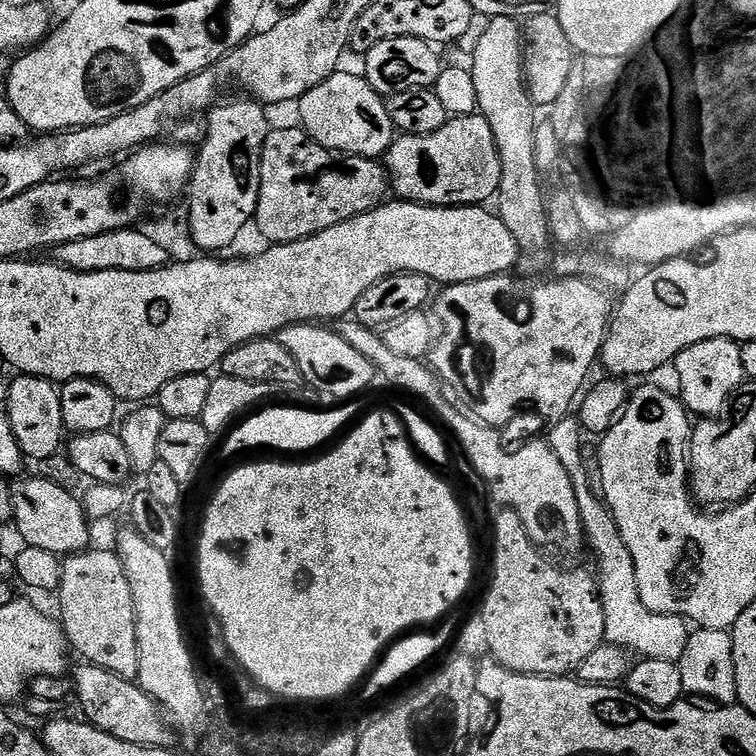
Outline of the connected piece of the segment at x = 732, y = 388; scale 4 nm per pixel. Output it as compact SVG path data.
M728 338L703 340L682 350L676 355L675 368L676 380L680 383L679 399L696 418L719 417L725 411L729 401L739 393L746 380L742 370L740 344Z

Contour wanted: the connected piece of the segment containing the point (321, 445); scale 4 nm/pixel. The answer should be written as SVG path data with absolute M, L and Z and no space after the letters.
M344 402L339 406L341 408L328 408L325 412L311 412L308 408L265 407L241 419L227 433L229 436L224 444L224 452L230 459L236 460L232 462L256 457L290 464L314 462L342 446L342 442L346 442L346 438L350 438L350 434L354 434L354 430L358 430L364 421L365 409L360 409L356 402Z

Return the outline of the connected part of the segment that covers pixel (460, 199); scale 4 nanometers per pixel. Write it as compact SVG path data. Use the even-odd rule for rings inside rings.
M479 114L475 116L457 116L449 118L442 126L442 130L436 130L434 134L422 134L421 136L409 136L407 134L397 135L392 141L386 153L386 175L390 181L390 188L393 193L401 200L408 200L411 204L425 204L431 208L458 208L461 206L484 206L489 202L488 199L495 197L500 190L502 182L502 162L498 154L498 146L494 138L494 130L490 130L490 122Z

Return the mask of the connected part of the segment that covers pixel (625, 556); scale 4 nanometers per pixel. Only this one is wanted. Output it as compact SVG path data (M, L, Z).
M565 418L557 421L551 428L550 434L547 433L546 439L548 445L554 450L554 454L558 456L558 460L562 462L567 474L570 475L571 485L574 486L574 494L578 501L578 514L582 522L582 530L586 537L587 547L596 551L596 564L600 567L598 571L598 583L600 586L600 601L602 602L602 614L604 615L604 638L607 643L618 646L619 648L627 648L629 653L635 654L637 657L647 658L650 660L675 660L677 662L682 658L682 654L686 650L686 642L690 635L689 621L683 616L675 616L674 614L658 614L654 610L646 610L642 598L638 594L638 582L634 574L634 558L630 558L630 550L626 550L626 542L622 542L622 534L618 530L618 522L614 522L612 511L604 503L603 499L597 492L594 478L590 476L589 470L584 467L584 456L580 452L582 446L581 438L584 438L579 427L571 419Z

